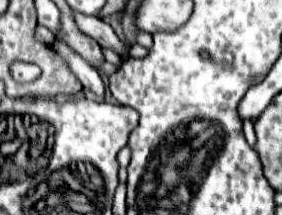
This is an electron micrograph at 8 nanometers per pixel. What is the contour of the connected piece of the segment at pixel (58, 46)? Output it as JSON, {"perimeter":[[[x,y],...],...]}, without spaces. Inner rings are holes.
{"perimeter":[[[55,40],[51,46],[53,46],[53,50],[55,50],[57,54],[61,54],[61,56],[67,60],[69,68],[75,72],[75,76],[81,80],[81,84],[83,84],[87,90],[95,92],[99,98],[103,98],[103,96],[105,96],[103,80],[101,80],[101,76],[99,76],[99,72],[97,72],[95,68],[89,68],[89,64],[87,64],[79,54],[71,52],[71,50],[69,50],[69,46],[65,46],[63,42]]]}

